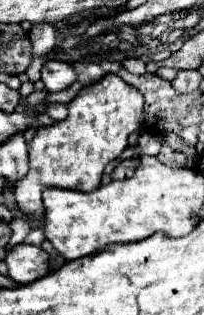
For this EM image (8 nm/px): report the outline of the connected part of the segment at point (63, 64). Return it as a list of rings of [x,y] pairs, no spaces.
[[[50,59],[42,67],[42,81],[44,81],[46,89],[50,93],[54,93],[54,91],[68,89],[76,81],[76,73],[74,73],[74,67],[68,61]]]

